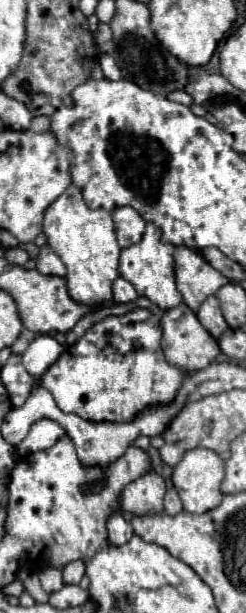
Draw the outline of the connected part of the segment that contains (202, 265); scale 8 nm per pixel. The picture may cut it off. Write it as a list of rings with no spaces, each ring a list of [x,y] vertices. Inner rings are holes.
[[[186,246],[174,248],[174,274],[184,302],[194,312],[208,296],[216,294],[218,288],[228,282],[226,276],[222,276],[204,260],[202,252]]]

